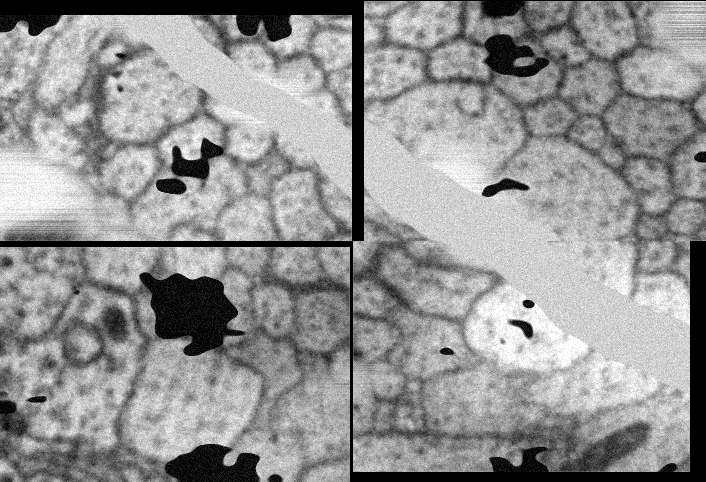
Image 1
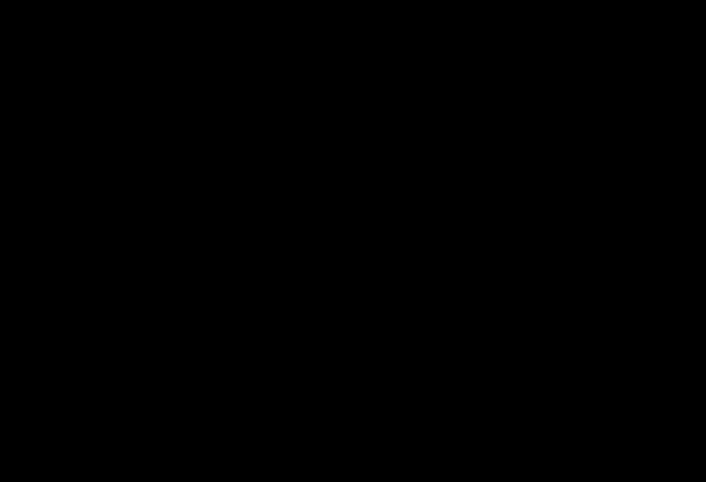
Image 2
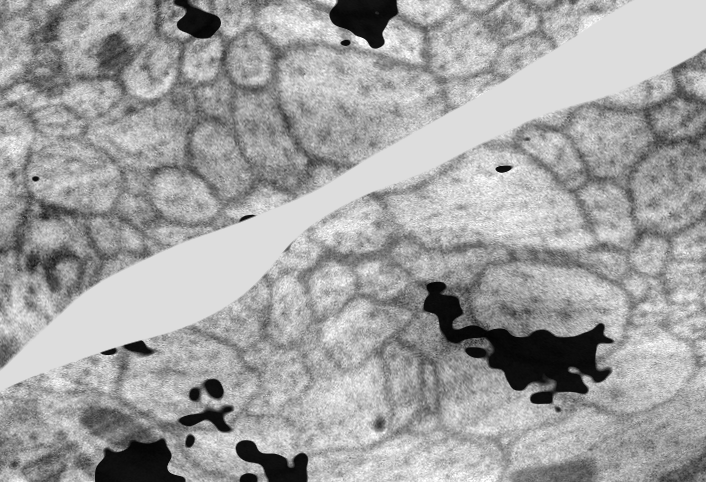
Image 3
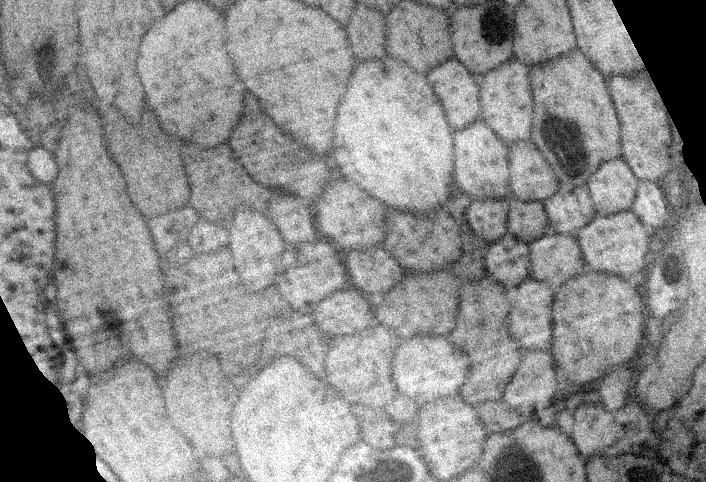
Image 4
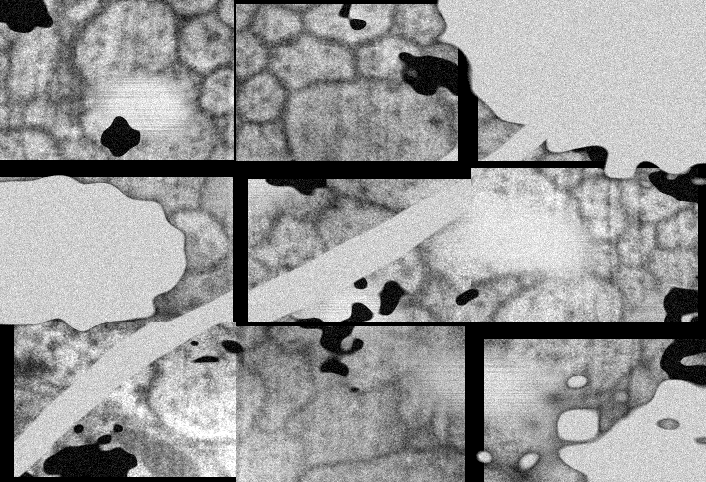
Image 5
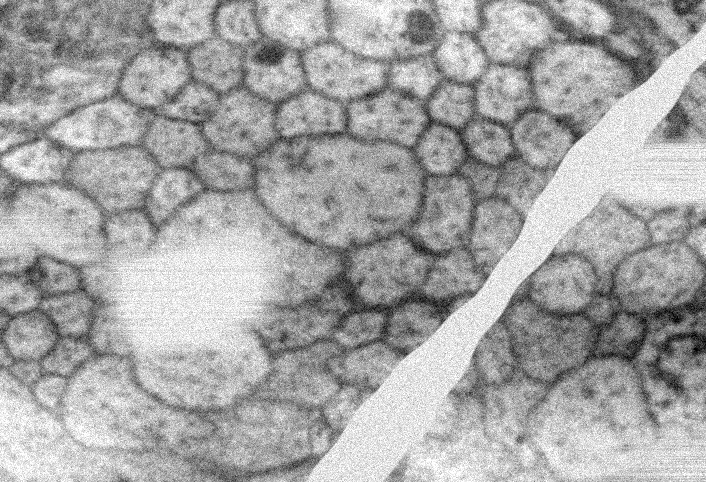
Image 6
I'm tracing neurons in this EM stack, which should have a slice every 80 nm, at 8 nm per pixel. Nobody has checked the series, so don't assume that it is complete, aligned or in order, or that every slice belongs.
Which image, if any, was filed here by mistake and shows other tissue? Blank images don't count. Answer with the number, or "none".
none

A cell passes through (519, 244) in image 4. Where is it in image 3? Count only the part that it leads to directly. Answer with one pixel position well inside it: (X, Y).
(202, 58)

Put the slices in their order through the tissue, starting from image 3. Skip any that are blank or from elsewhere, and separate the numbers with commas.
3, 5, 6, 1, 4

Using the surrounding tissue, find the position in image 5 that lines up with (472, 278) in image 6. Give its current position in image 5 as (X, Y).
(280, 247)

